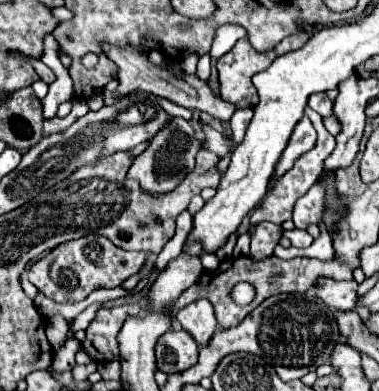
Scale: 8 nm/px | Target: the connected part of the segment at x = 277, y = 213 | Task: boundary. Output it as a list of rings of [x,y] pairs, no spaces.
[[[308,110],[306,116],[308,116],[308,118],[312,120],[312,124],[314,124],[314,128],[316,128],[316,132],[318,132],[318,140],[316,140],[314,148],[308,150],[306,154],[302,154],[286,174],[278,176],[278,178],[272,182],[272,186],[270,186],[270,190],[266,192],[266,196],[262,198],[260,206],[254,208],[252,214],[250,214],[250,222],[252,222],[252,224],[254,224],[254,222],[264,222],[264,220],[274,222],[274,224],[282,224],[284,220],[292,218],[294,202],[296,202],[300,196],[304,196],[314,182],[318,182],[318,178],[320,178],[320,174],[322,174],[322,162],[332,154],[336,142],[334,142],[334,136],[332,136],[328,130],[324,130],[322,116],[320,116],[320,114],[316,114],[314,110]]]

